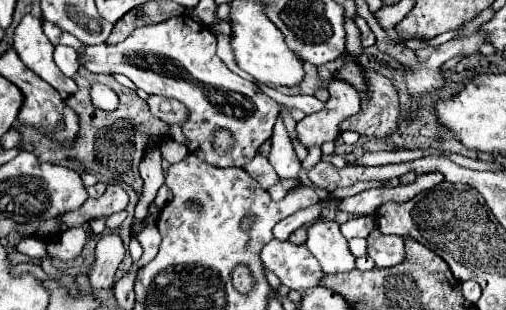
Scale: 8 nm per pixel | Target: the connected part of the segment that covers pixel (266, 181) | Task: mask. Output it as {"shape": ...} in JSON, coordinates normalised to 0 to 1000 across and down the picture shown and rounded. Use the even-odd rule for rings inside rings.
{"shape":[[[532,452],[516,471],[516,484],[504,497],[504,510],[496,516],[496,529],[488,542],[480,542],[500,581],[508,581],[516,594],[516,606],[536,606],[543,587],[551,587],[551,568],[543,561],[543,548],[536,542],[532,516],[528,516],[528,497],[532,497]]]}

